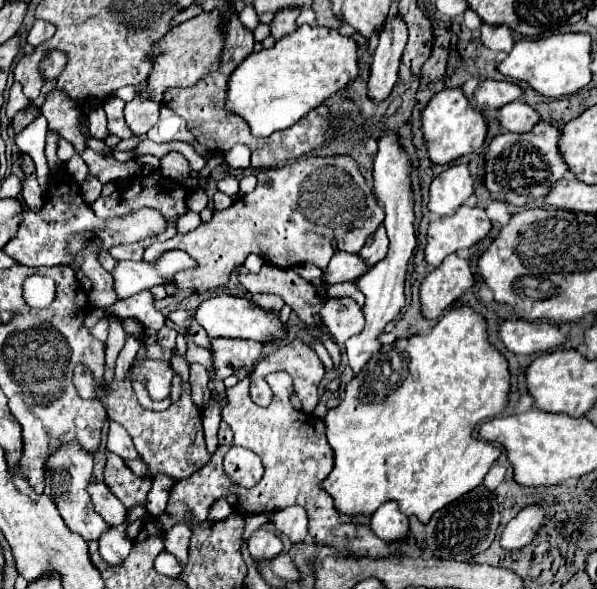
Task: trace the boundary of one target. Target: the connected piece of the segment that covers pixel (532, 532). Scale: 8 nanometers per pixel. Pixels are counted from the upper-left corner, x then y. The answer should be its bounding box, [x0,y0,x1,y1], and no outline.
[502,503,546,549]

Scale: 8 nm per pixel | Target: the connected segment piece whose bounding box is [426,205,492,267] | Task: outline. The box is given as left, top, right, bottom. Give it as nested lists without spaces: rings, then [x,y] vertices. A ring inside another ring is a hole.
[[[462,205],[454,215],[440,217],[430,223],[426,261],[432,267],[438,267],[446,255],[460,249],[470,249],[474,243],[484,239],[490,229],[492,221],[482,207]]]

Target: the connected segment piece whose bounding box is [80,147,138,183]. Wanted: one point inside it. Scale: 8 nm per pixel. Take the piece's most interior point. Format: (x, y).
(106, 169)

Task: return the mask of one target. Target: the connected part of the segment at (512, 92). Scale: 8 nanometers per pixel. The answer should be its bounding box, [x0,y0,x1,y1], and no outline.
[474,81,524,109]

